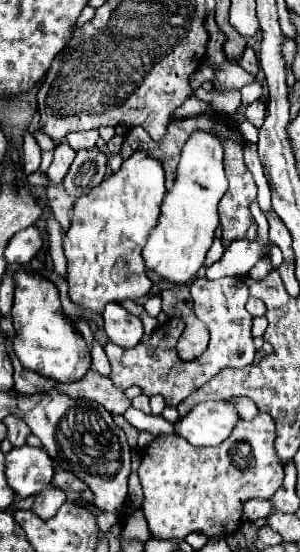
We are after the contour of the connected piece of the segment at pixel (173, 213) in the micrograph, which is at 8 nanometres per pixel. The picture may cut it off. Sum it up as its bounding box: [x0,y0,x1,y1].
[143,131,227,285]

